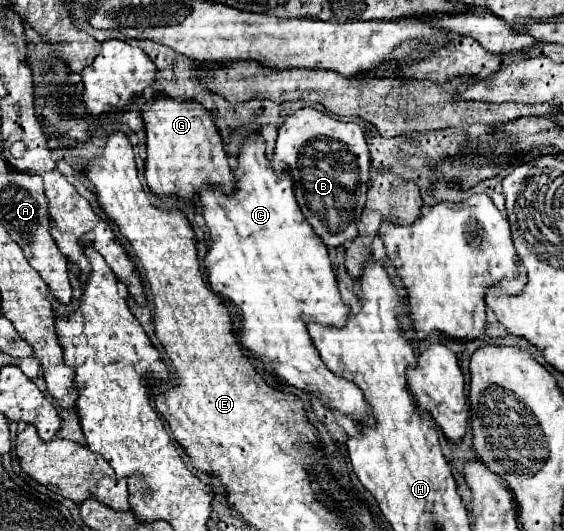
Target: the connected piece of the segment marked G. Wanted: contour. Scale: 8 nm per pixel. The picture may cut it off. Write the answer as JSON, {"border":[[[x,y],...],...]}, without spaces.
{"border":[[[151,98],[141,110],[147,134],[145,178],[149,188],[163,196],[181,196],[193,202],[195,194],[205,184],[231,190],[235,180],[223,150],[223,142],[211,114],[197,102],[177,102],[177,98]]]}

